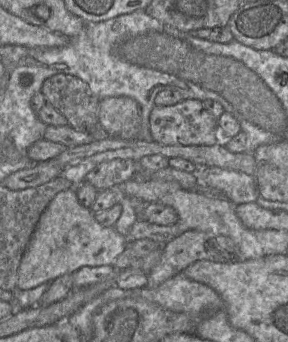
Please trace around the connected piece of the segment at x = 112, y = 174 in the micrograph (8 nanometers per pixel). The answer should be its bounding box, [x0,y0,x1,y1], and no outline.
[84,159,137,191]

